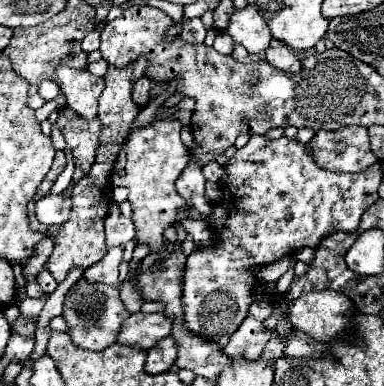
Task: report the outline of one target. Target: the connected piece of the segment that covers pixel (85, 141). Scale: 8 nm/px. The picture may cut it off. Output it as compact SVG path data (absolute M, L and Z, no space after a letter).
M60 114L57 120L57 126L63 136L67 146L73 152L73 162L75 162L75 174L73 174L73 182L79 182L91 168L91 164L95 162L95 150L99 146L97 138L99 138L99 118L95 120L85 121L77 116L66 118L65 114Z

